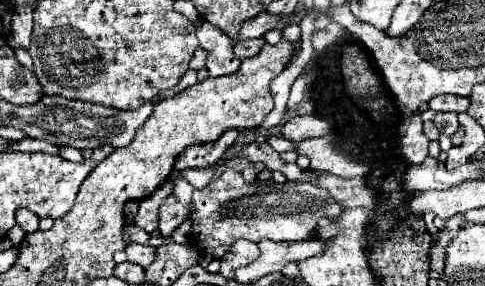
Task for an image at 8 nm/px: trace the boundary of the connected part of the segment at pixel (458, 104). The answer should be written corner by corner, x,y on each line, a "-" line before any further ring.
441,94
429,100
429,108
433,112
465,112
469,108
469,98
461,98
455,94

